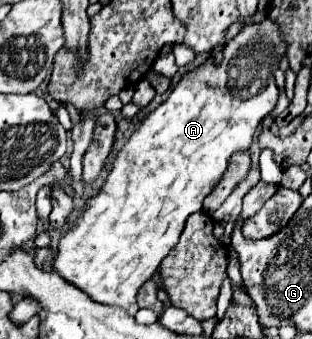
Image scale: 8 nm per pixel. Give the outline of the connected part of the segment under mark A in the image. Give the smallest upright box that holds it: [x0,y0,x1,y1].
[53,16,287,316]

